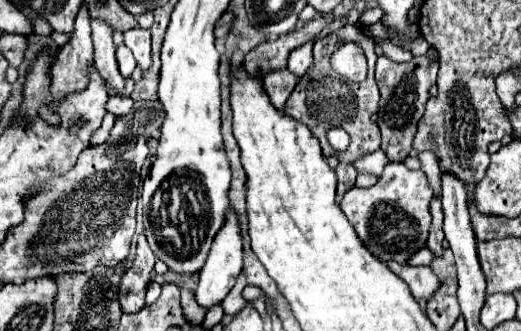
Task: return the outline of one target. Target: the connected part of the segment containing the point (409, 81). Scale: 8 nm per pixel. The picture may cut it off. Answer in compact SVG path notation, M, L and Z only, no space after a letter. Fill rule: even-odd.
M427 54L413 56L413 60L405 64L397 64L385 56L379 56L377 66L375 66L377 86L381 92L377 126L381 130L381 148L387 154L389 162L403 162L413 150L417 122L423 116L425 102L429 98L429 88L437 80L437 70L439 70L439 62L431 60Z

